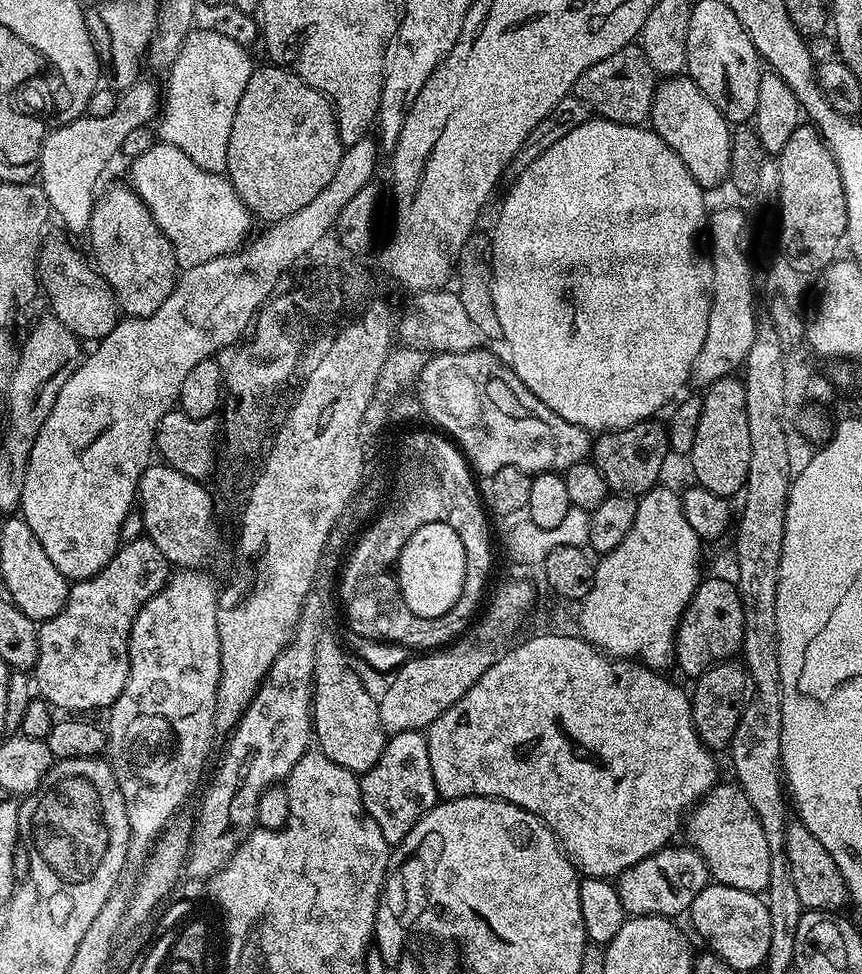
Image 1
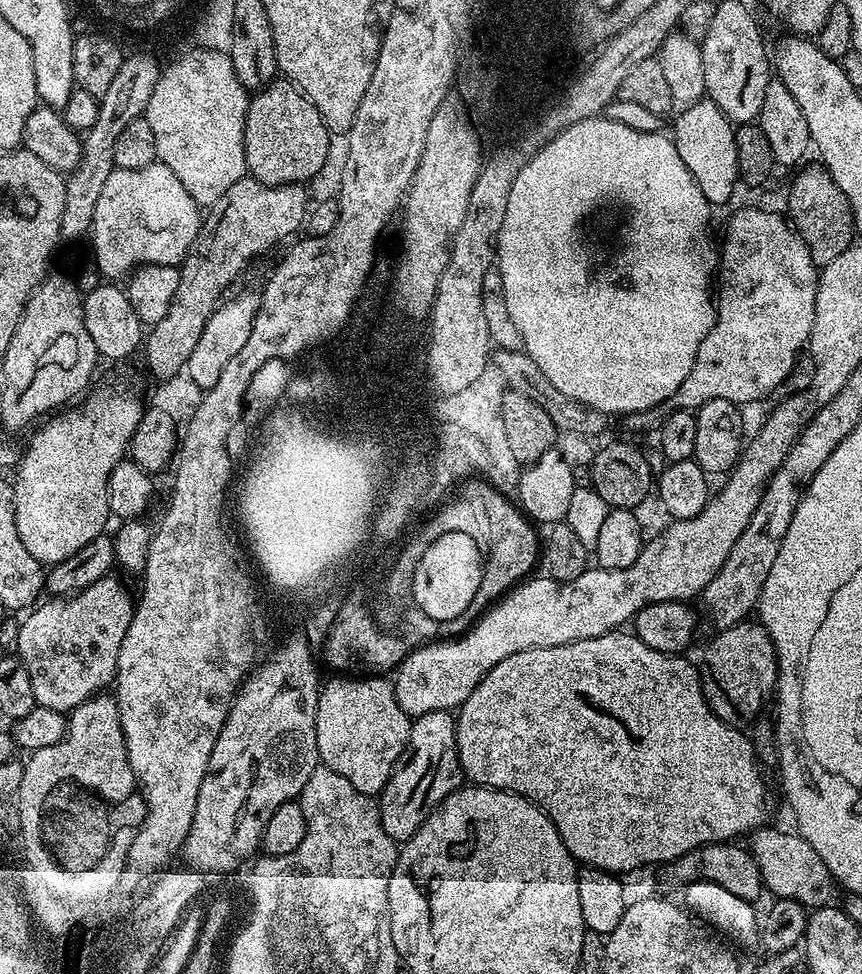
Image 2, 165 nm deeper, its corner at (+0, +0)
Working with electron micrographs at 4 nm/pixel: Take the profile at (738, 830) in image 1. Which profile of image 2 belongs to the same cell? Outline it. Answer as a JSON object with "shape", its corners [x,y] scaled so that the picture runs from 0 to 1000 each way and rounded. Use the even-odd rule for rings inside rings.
{"shape":[[[887,848],[871,855],[870,874],[875,885],[879,885],[879,893],[886,902],[887,913],[897,921],[906,924],[925,924],[939,934],[958,932],[966,927],[972,917],[970,902],[963,897],[958,885],[949,881],[944,869],[935,864],[922,852],[908,854],[905,850]]]}

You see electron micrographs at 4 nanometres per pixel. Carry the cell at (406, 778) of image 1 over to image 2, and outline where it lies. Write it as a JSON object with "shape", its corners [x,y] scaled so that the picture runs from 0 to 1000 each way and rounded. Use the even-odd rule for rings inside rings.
{"shape":[[[503,729],[481,736],[476,758],[439,818],[443,852],[461,864],[476,861],[490,844],[494,844],[497,837],[523,813],[535,808],[538,800],[529,769],[529,735],[524,731]]]}

